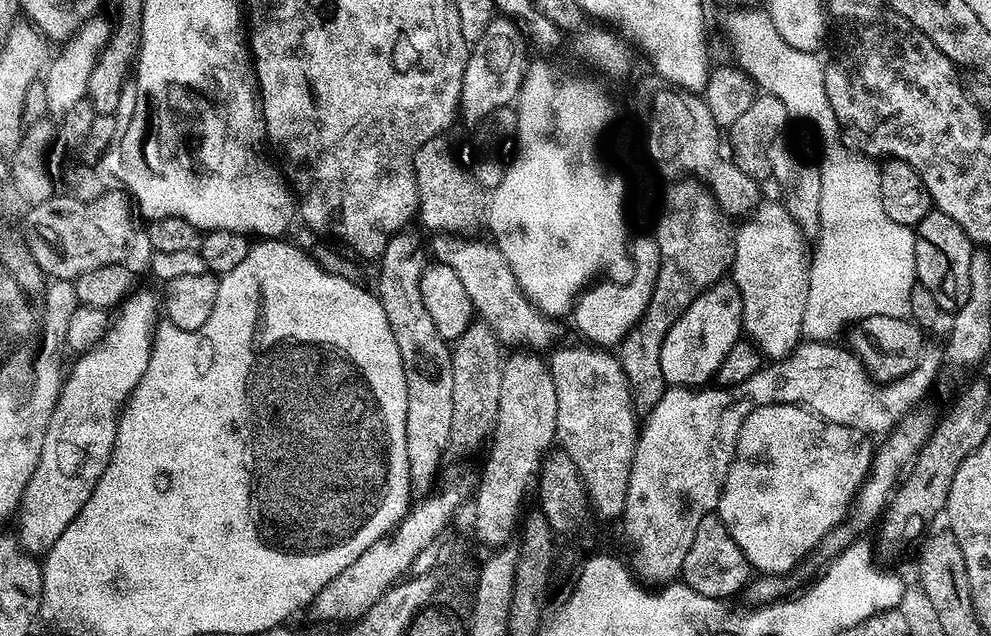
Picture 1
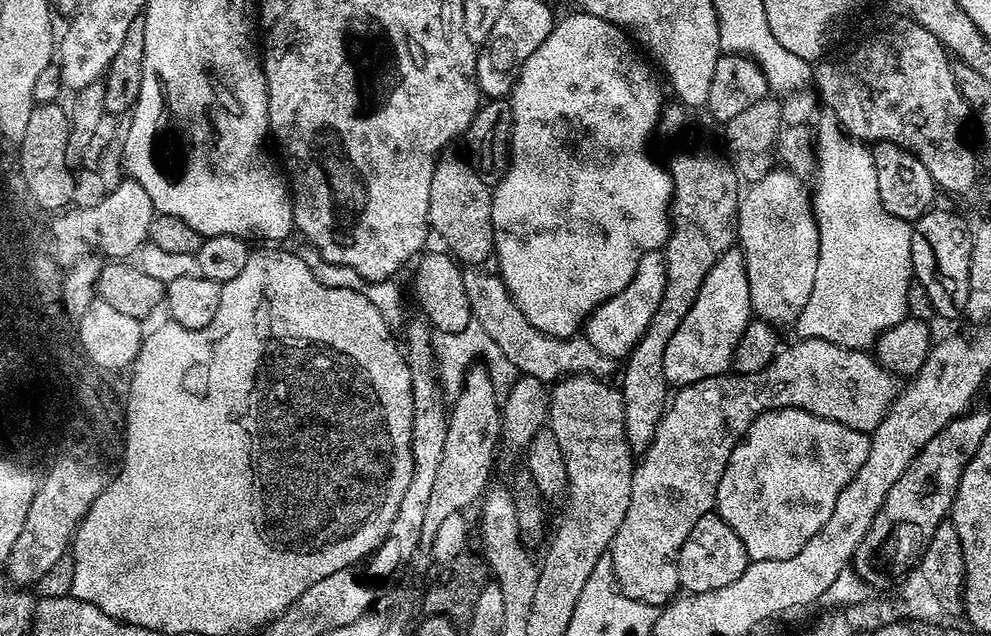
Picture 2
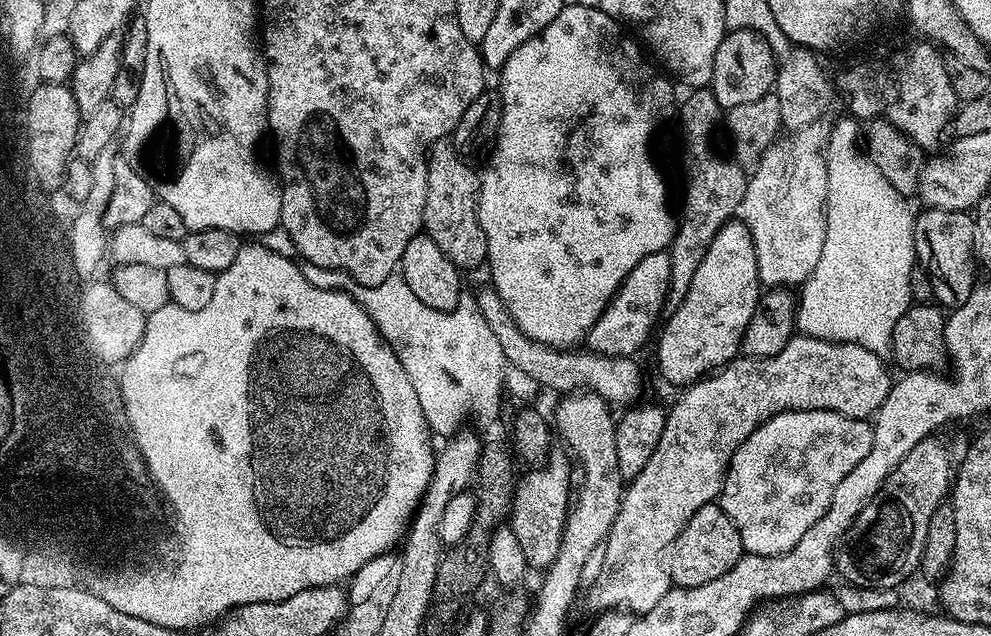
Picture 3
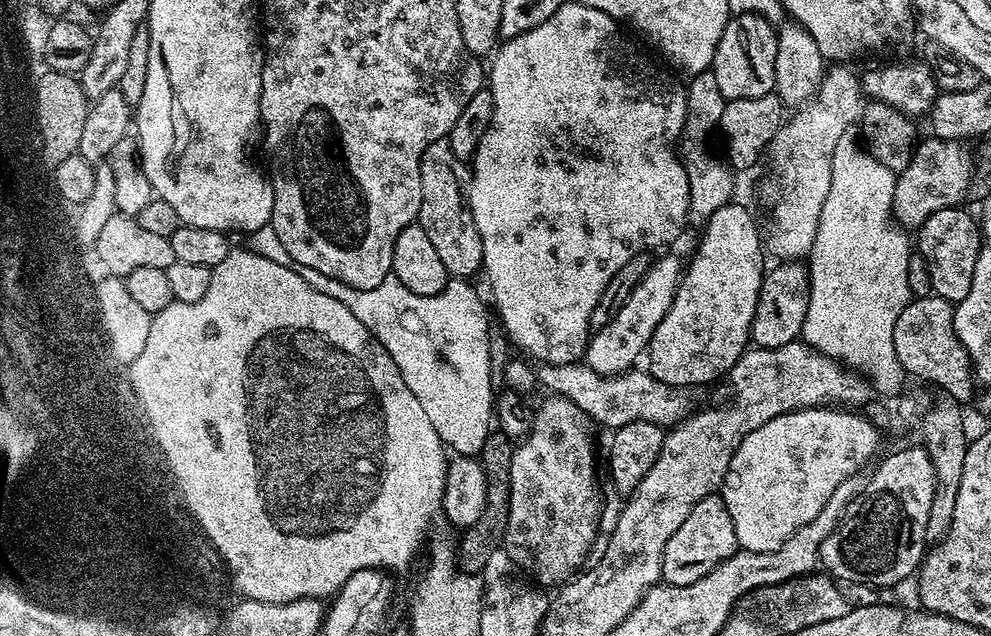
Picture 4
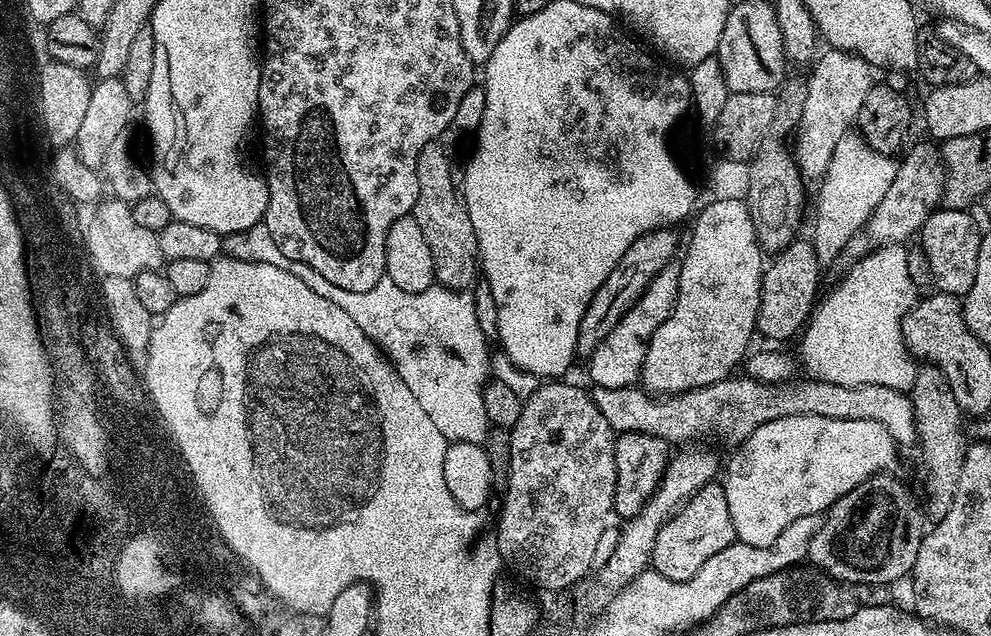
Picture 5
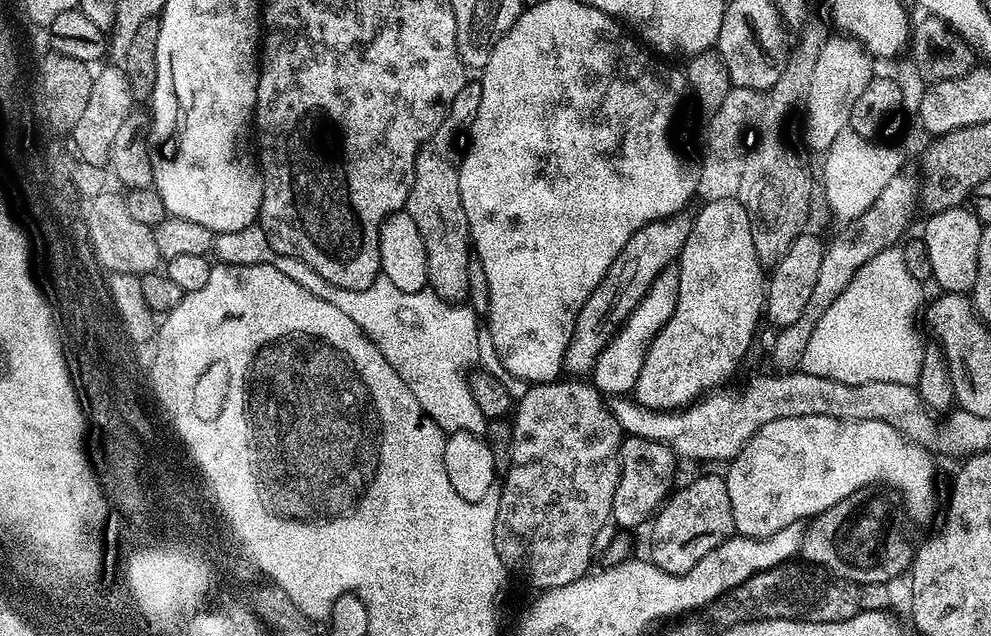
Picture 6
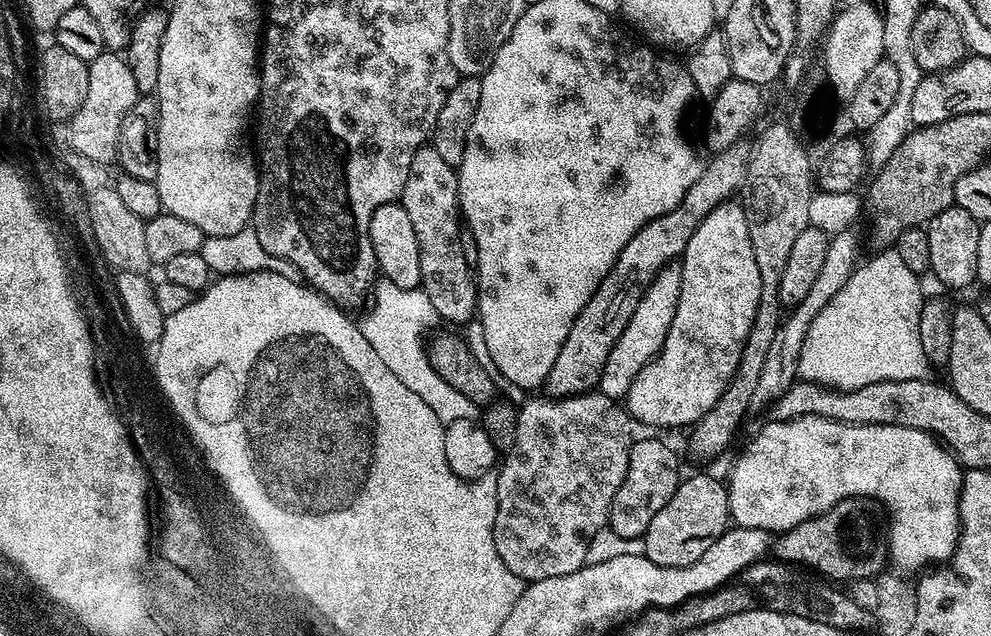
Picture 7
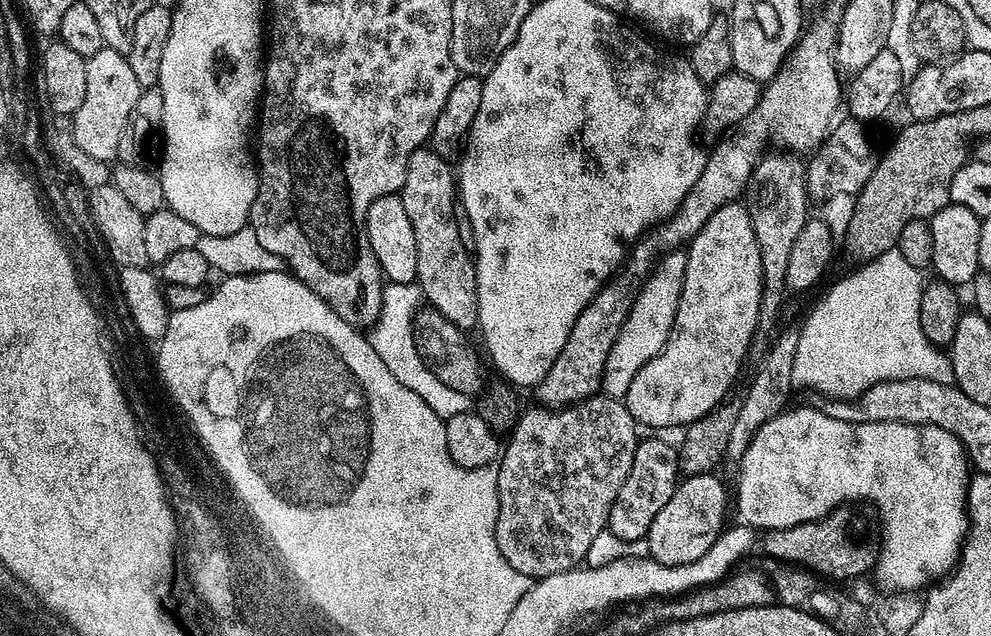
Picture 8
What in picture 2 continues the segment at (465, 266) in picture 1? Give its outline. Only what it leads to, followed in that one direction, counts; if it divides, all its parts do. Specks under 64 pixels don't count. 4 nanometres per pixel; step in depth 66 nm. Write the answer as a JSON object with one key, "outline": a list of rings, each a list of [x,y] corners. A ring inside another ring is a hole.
{"outline":[[[468,270],[464,272],[464,285],[470,302],[470,310],[475,323],[479,324],[485,337],[492,341],[517,373],[533,376],[543,382],[559,382],[566,376],[611,377],[617,361],[606,354],[598,354],[594,346],[583,334],[570,337],[547,336],[528,321],[526,314],[514,302],[510,290],[495,271]],[[552,380],[552,381],[550,381]]]}

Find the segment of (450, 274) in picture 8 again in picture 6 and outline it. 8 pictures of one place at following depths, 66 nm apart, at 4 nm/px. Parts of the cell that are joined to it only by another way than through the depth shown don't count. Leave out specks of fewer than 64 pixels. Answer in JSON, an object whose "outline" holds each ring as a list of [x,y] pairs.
{"outline":[[[432,146],[421,147],[414,162],[414,182],[410,186],[406,210],[410,218],[418,225],[418,234],[422,234],[422,242],[426,245],[426,270],[428,271],[428,288],[438,298],[447,300],[449,304],[460,304],[468,296],[468,267],[473,267],[474,256],[470,251],[470,237],[466,210],[462,210],[462,190],[458,190],[458,168],[447,160],[443,151]]]}

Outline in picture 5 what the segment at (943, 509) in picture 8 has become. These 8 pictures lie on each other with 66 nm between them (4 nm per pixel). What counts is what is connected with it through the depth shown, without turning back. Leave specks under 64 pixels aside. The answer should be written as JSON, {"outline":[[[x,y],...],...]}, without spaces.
{"outline":[[[783,416],[754,430],[735,449],[722,476],[736,540],[769,546],[794,518],[827,513],[834,501],[864,480],[884,474],[896,460],[898,445],[878,422],[817,416]]]}

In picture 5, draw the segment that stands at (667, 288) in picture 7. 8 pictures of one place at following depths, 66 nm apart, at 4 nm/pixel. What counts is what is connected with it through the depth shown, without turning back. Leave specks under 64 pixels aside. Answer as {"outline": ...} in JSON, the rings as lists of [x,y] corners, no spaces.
{"outline":[[[664,270],[659,272],[652,279],[656,283],[656,288],[649,288],[652,292],[660,292],[660,300],[664,304],[648,304],[645,298],[633,306],[628,313],[614,326],[616,336],[612,340],[602,340],[596,347],[600,351],[600,356],[590,357],[590,366],[592,366],[592,380],[596,388],[631,388],[641,379],[644,370],[644,359],[648,349],[648,339],[670,318],[672,307],[676,305],[678,298],[678,282],[680,275],[673,275]]]}

